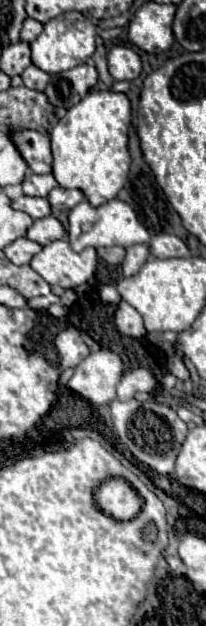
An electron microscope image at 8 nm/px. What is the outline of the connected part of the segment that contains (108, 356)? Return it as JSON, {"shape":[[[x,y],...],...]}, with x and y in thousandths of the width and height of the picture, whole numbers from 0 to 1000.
{"shape":[[[544,561],[437,564],[330,609],[330,618],[398,631],[447,647],[515,647],[563,637],[563,615],[592,602],[602,583]]]}

